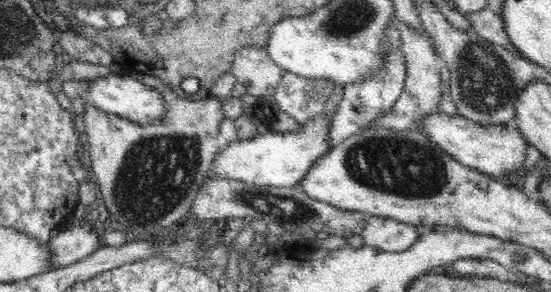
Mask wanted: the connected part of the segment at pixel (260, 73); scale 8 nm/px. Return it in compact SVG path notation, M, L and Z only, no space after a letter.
M249 46L238 49L230 72L236 76L238 83L246 86L246 92L250 92L256 97L268 97L275 93L276 86L287 71L272 62L266 48Z

